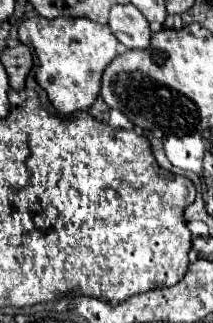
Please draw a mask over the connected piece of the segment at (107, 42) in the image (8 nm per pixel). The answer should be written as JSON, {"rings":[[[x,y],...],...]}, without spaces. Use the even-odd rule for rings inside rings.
{"rings":[[[33,17],[25,21],[29,41],[33,45],[33,53],[37,59],[35,77],[39,85],[47,91],[53,107],[61,113],[75,113],[89,109],[99,91],[101,77],[109,63],[117,57],[119,41],[113,37],[107,25],[89,21],[89,19],[43,19]]]}

